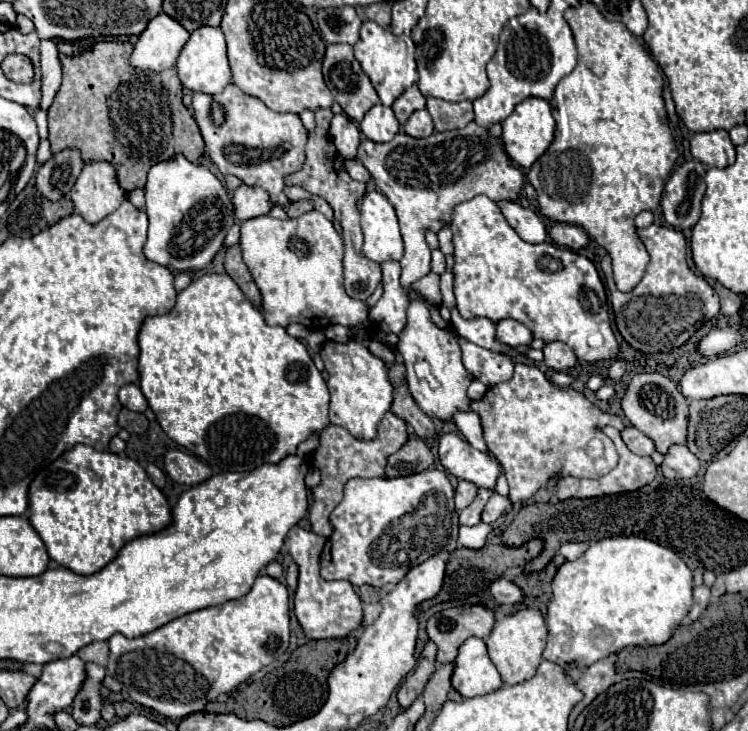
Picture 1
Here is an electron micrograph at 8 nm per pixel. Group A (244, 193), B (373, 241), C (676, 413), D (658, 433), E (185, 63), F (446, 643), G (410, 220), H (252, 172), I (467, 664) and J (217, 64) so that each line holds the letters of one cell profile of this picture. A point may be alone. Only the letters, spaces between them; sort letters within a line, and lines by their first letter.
A
B
C D
E J
F
G
H
I

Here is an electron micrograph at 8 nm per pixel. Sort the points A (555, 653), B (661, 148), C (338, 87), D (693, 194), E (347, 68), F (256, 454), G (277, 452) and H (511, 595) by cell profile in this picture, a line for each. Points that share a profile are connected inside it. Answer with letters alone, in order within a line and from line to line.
A
B
C E
D
F G
H

